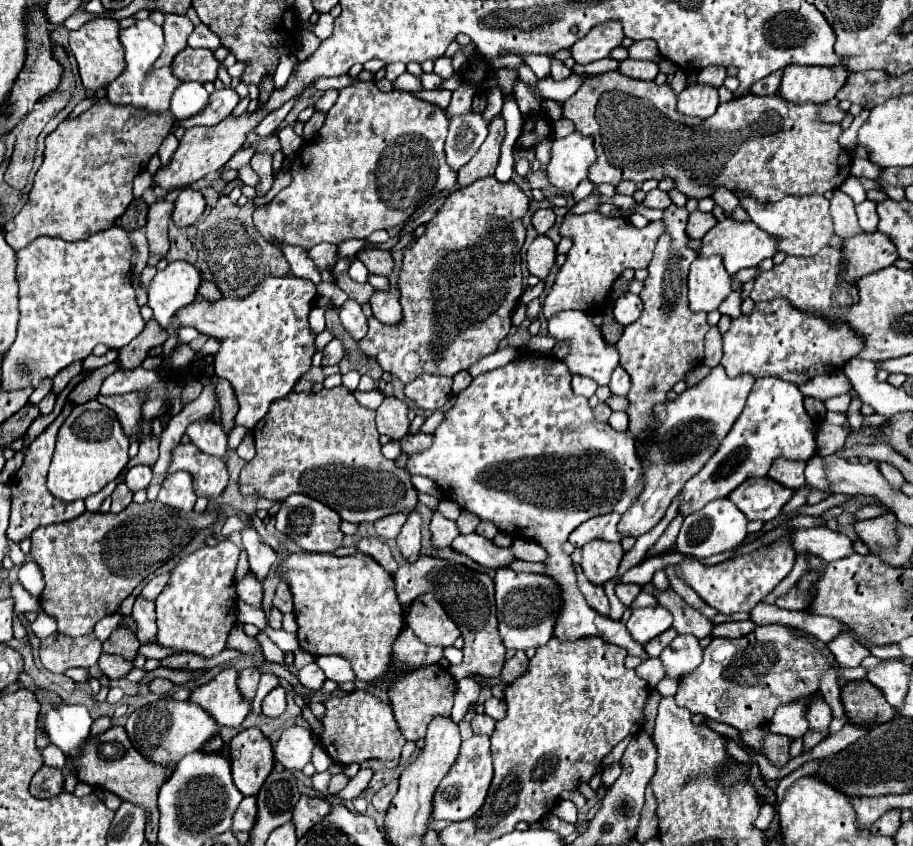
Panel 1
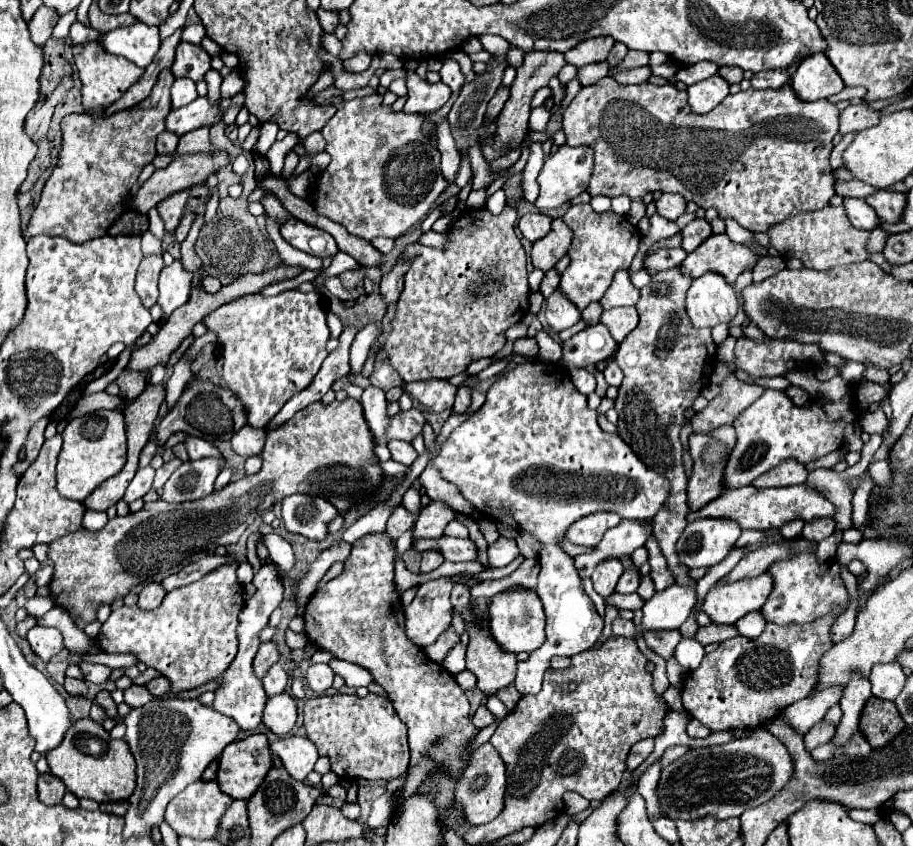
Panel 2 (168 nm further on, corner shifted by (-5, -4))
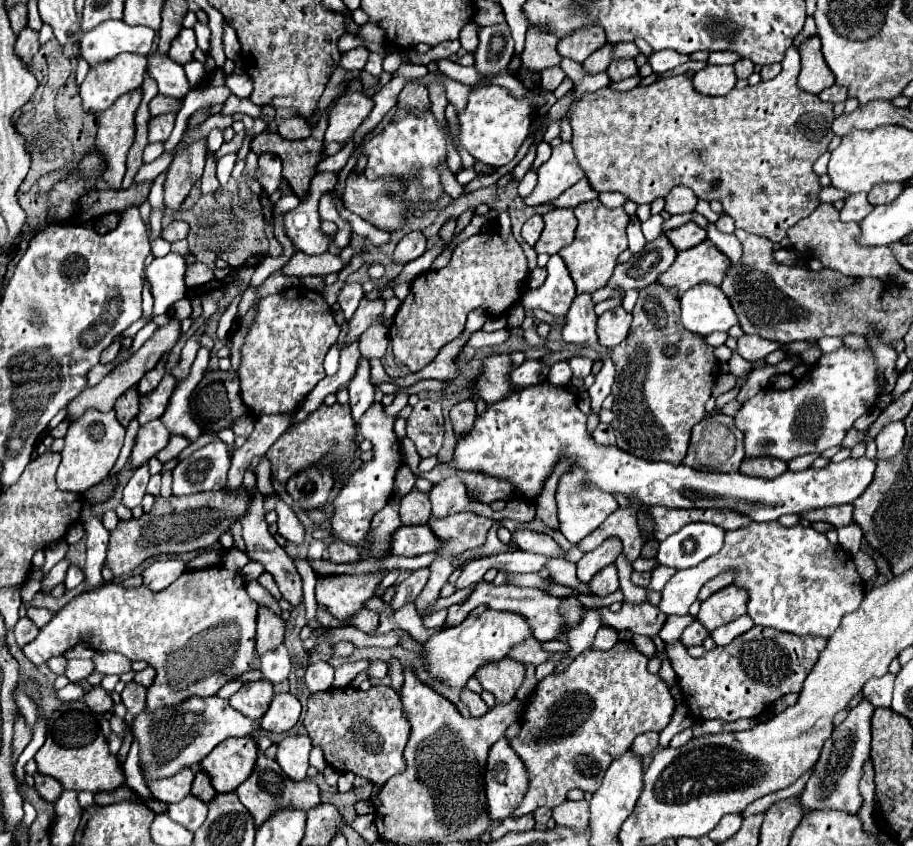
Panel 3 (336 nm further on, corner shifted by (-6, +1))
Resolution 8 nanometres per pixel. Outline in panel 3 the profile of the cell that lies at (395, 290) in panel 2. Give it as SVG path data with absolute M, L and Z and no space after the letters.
M421 231L407 233L395 247L395 261L397 263L409 263L425 253L425 235Z

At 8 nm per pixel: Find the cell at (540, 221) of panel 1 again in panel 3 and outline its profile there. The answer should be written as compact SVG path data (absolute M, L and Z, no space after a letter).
M533 215L531 219L525 221L525 225L523 225L523 229L521 229L521 237L525 239L527 245L533 247L533 245L537 243L541 231L543 231L543 217L541 217L541 215Z

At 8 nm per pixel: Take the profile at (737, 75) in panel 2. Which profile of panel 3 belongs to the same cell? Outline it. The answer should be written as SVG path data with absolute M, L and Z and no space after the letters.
M739 59L735 63L735 73L737 73L739 79L747 79L753 73L753 69L755 69L755 63L749 61L749 59Z

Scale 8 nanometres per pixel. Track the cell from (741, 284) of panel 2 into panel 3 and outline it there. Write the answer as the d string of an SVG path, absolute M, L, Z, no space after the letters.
M709 223L707 227L707 237L713 241L715 247L719 247L721 253L725 253L731 261L737 261L743 253L741 253L741 241L735 235L727 235L721 233L713 223Z

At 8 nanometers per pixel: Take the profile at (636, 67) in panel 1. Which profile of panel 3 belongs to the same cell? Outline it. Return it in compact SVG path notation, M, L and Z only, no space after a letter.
M613 59L607 67L607 75L611 81L623 81L627 77L637 75L637 65L633 59Z

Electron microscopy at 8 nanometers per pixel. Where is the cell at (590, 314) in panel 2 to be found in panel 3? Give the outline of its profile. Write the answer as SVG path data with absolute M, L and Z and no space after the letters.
M661 235L659 239L647 243L629 261L617 263L607 285L593 293L593 301L601 303L605 299L611 299L617 289L621 291L645 289L647 285L655 283L655 277L663 273L663 269L667 269L675 261L675 257L677 257L677 251L671 249L671 245L667 245L665 237Z

